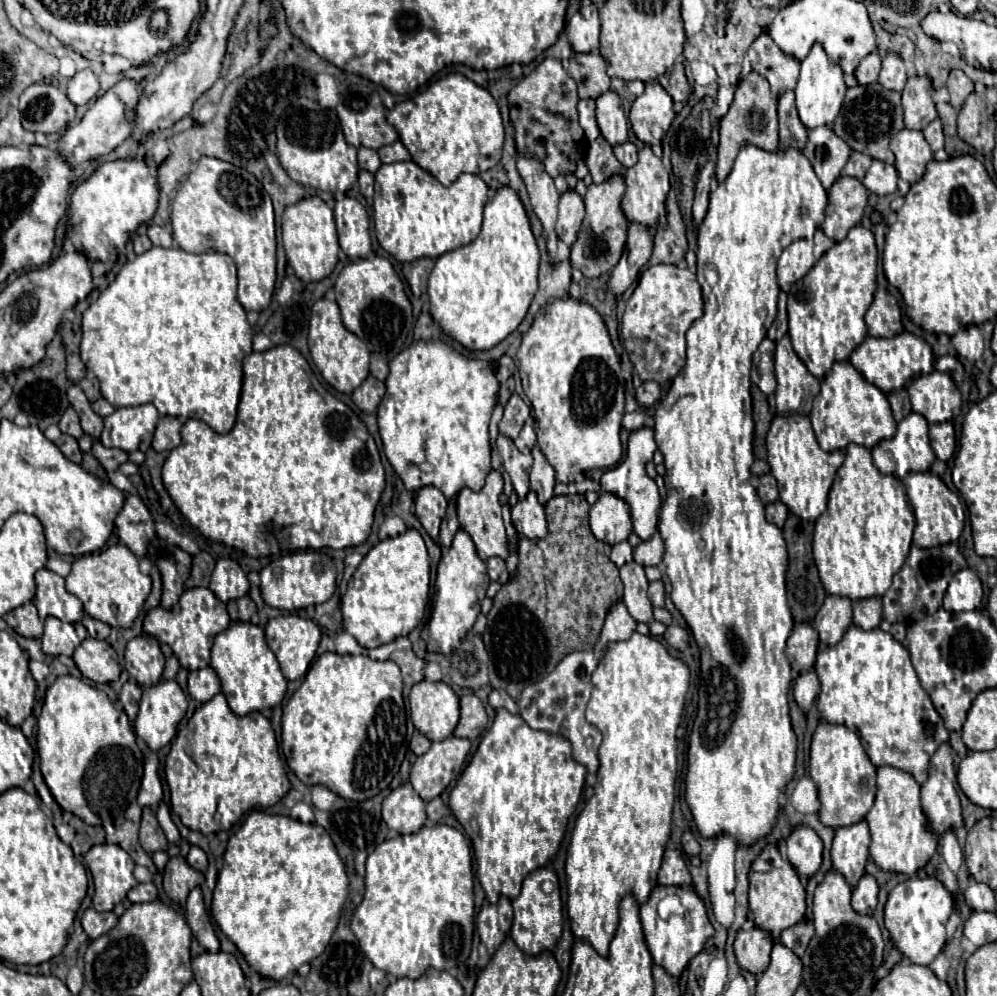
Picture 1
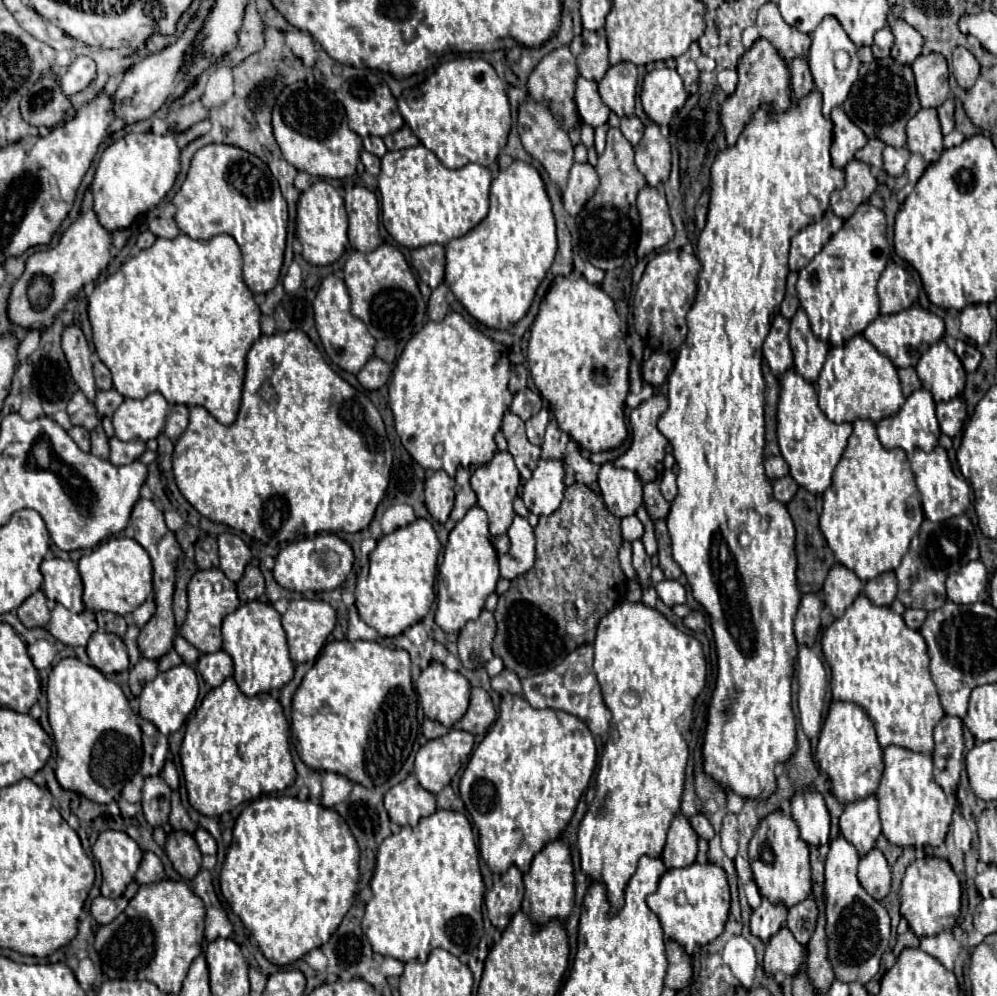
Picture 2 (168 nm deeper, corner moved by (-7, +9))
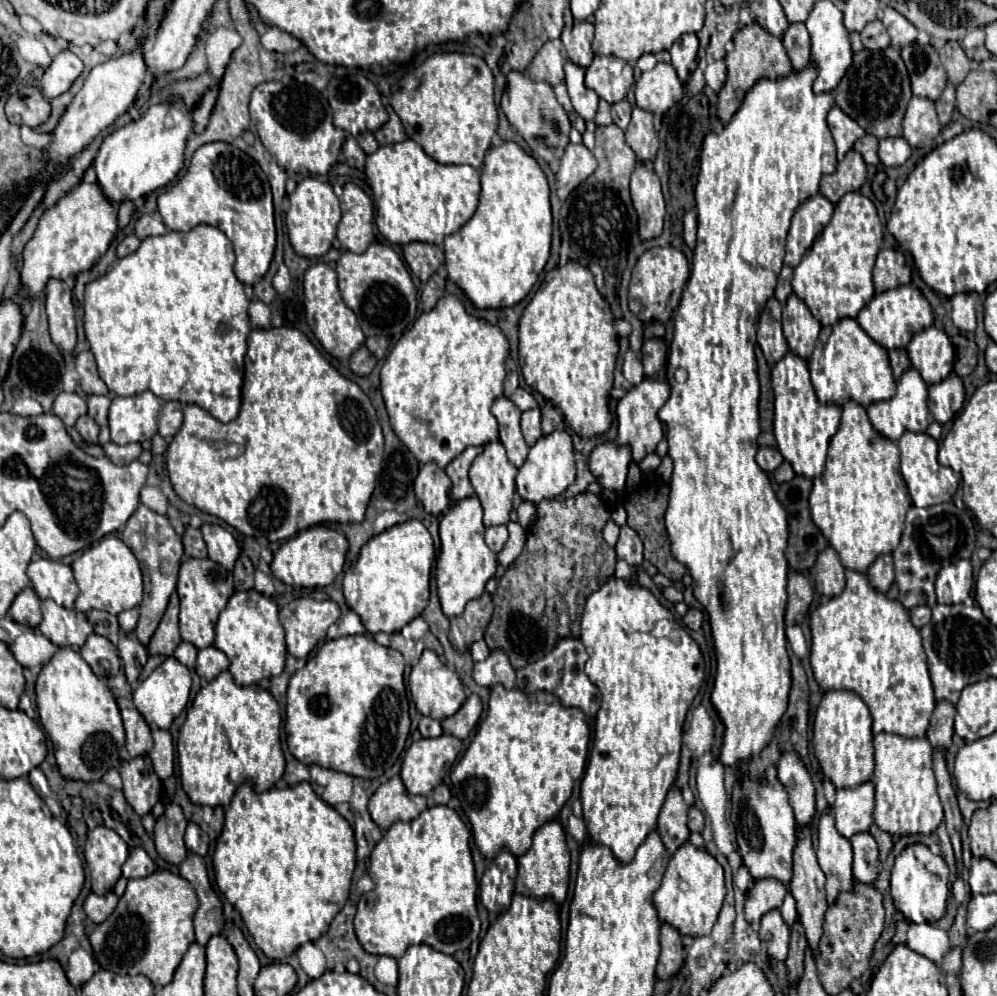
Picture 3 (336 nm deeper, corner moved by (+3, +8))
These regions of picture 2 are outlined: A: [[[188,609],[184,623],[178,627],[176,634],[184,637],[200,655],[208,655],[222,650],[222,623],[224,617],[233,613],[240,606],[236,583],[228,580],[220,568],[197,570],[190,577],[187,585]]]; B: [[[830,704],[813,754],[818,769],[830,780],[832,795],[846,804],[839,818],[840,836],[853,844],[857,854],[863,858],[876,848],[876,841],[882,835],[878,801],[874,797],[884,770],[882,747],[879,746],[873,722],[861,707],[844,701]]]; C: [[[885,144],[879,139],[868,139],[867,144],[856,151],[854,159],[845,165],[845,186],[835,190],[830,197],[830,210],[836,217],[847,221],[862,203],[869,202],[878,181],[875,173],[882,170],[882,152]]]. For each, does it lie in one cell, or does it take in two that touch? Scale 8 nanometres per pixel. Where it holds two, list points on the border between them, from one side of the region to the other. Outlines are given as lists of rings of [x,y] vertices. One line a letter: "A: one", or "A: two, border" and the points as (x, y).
A: one
B: two, border (873, 796), (863, 797), (846, 804)
C: two, border (854, 159), (857, 158), (864, 162), (874, 173)

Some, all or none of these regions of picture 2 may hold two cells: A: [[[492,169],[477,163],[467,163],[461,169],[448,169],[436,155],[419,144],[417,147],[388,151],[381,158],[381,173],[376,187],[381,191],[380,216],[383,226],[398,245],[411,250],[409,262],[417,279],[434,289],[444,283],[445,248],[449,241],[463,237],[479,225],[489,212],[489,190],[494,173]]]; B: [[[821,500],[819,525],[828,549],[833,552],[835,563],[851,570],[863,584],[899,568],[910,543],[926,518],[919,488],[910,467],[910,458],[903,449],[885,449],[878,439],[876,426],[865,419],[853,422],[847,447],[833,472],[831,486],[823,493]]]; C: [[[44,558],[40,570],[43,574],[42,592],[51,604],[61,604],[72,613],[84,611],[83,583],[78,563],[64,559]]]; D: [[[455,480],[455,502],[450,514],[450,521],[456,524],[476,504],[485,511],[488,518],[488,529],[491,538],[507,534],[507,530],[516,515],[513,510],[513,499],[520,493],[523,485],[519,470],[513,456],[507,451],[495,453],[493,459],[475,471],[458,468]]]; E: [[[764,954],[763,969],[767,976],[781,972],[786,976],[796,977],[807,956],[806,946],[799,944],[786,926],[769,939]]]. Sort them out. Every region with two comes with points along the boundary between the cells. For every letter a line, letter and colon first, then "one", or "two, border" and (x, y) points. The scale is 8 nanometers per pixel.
A: two, border (443, 246), (438, 243), (432, 243), (411, 250)
B: one
C: one
D: two, border (472, 472), (469, 478), (469, 485), (475, 495), (476, 503)
E: one

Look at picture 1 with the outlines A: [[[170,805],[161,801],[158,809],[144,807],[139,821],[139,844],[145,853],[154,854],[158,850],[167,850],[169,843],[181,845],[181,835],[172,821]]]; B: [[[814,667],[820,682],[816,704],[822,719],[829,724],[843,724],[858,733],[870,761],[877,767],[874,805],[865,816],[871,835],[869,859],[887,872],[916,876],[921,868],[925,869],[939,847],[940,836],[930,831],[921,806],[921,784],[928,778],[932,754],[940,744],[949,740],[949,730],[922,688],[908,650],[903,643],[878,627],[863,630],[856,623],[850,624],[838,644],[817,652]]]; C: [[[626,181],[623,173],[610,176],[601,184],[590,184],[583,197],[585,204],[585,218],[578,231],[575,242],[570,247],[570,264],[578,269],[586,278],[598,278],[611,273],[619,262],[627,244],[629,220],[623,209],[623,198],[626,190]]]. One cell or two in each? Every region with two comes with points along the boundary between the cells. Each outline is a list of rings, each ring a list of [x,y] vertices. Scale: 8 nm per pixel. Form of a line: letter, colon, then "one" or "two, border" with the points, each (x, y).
A: two, border (155, 810), (156, 819), (169, 842)
B: two, border (877, 767), (879, 765), (892, 765), (903, 769), (908, 771), (920, 784)
C: one

